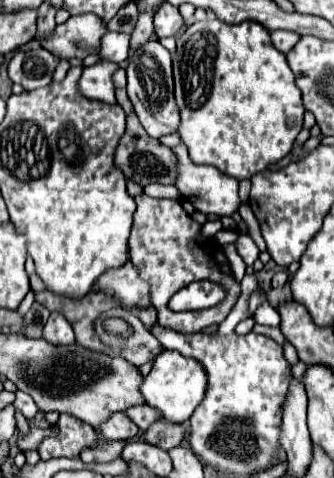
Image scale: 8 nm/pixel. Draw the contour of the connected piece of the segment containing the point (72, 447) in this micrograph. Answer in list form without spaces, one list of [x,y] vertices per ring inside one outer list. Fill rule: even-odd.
[[[61,414],[57,428],[61,430],[59,436],[47,436],[43,438],[43,442],[39,444],[37,452],[41,456],[41,460],[49,460],[49,458],[77,458],[81,454],[81,450],[85,450],[89,444],[93,444],[97,440],[95,430],[69,416],[69,414]]]

